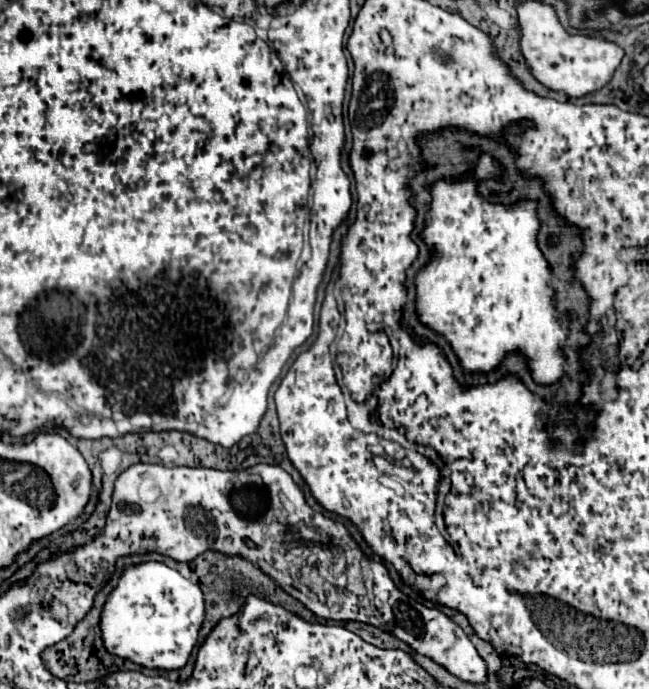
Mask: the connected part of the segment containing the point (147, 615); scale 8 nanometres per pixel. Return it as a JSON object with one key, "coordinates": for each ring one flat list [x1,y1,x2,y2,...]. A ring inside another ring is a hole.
{"coordinates":[[163,562,125,568,101,614,105,648,151,670,179,670,187,664,205,620,205,598,197,584]]}

